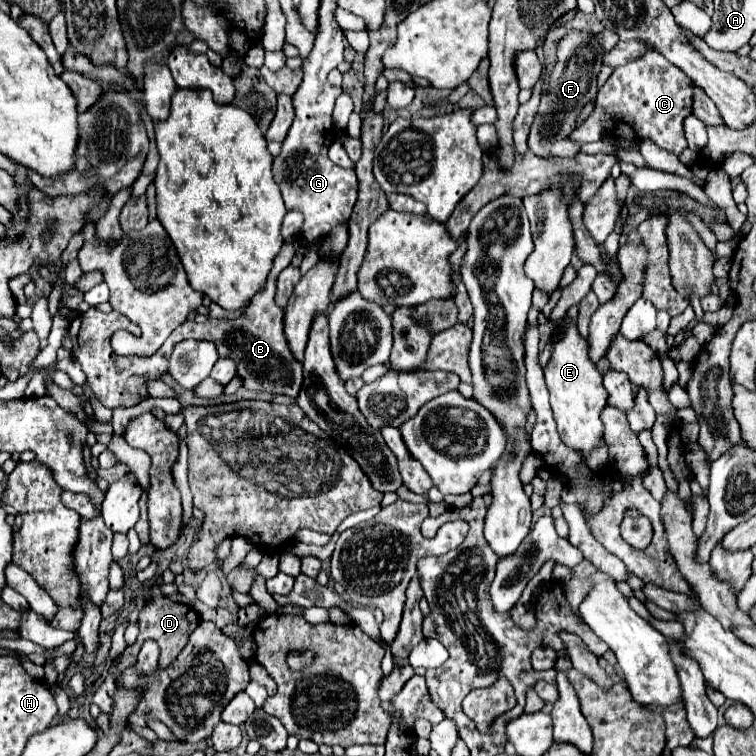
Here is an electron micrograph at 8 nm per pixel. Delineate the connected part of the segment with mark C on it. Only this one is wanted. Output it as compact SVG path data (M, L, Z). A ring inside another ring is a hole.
M657 51L645 53L641 59L615 67L611 77L599 89L593 113L573 131L571 139L577 143L599 141L603 133L627 141L651 139L657 147L679 155L685 147L683 119L693 107L693 81L675 65L669 65Z

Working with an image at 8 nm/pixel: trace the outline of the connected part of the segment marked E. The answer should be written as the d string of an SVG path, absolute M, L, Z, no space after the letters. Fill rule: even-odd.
M573 323L567 329L563 329L563 333L557 335L551 361L545 369L545 381L551 393L551 409L557 421L559 435L565 441L565 445L575 449L583 459L603 443L601 411L607 405L607 397L609 397L609 405L623 411L629 411L633 407L633 397L635 397L631 381L625 373L609 369L605 375L601 375L587 353L589 353L587 343L579 335L577 325Z

